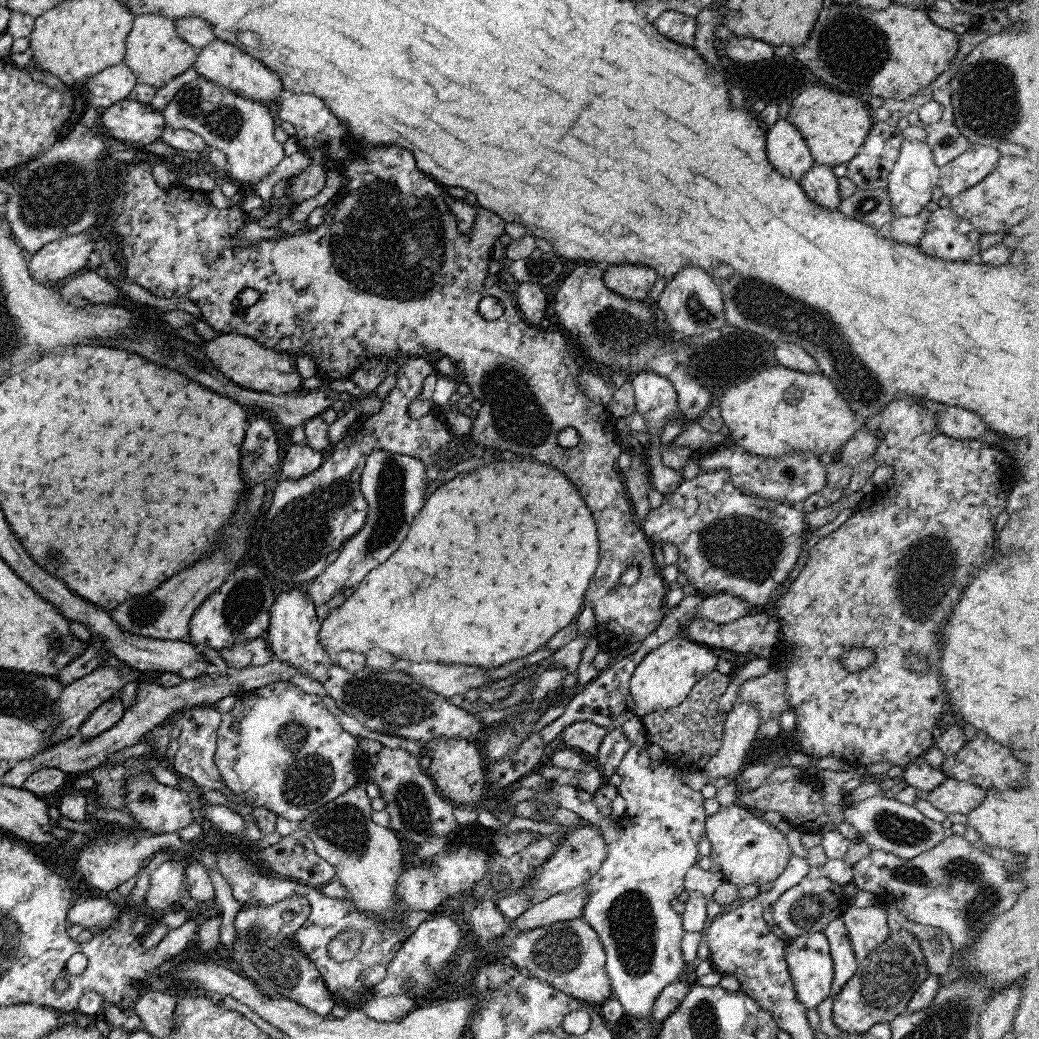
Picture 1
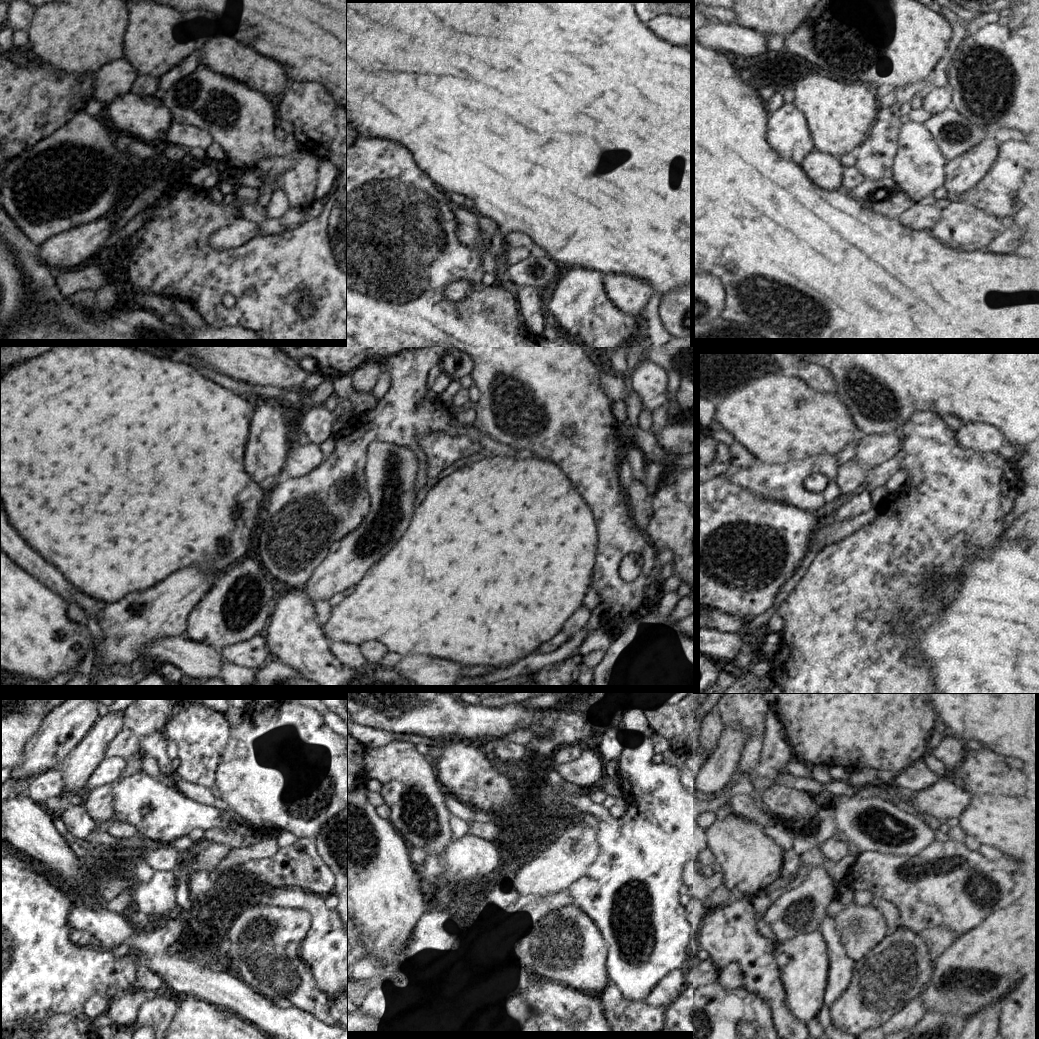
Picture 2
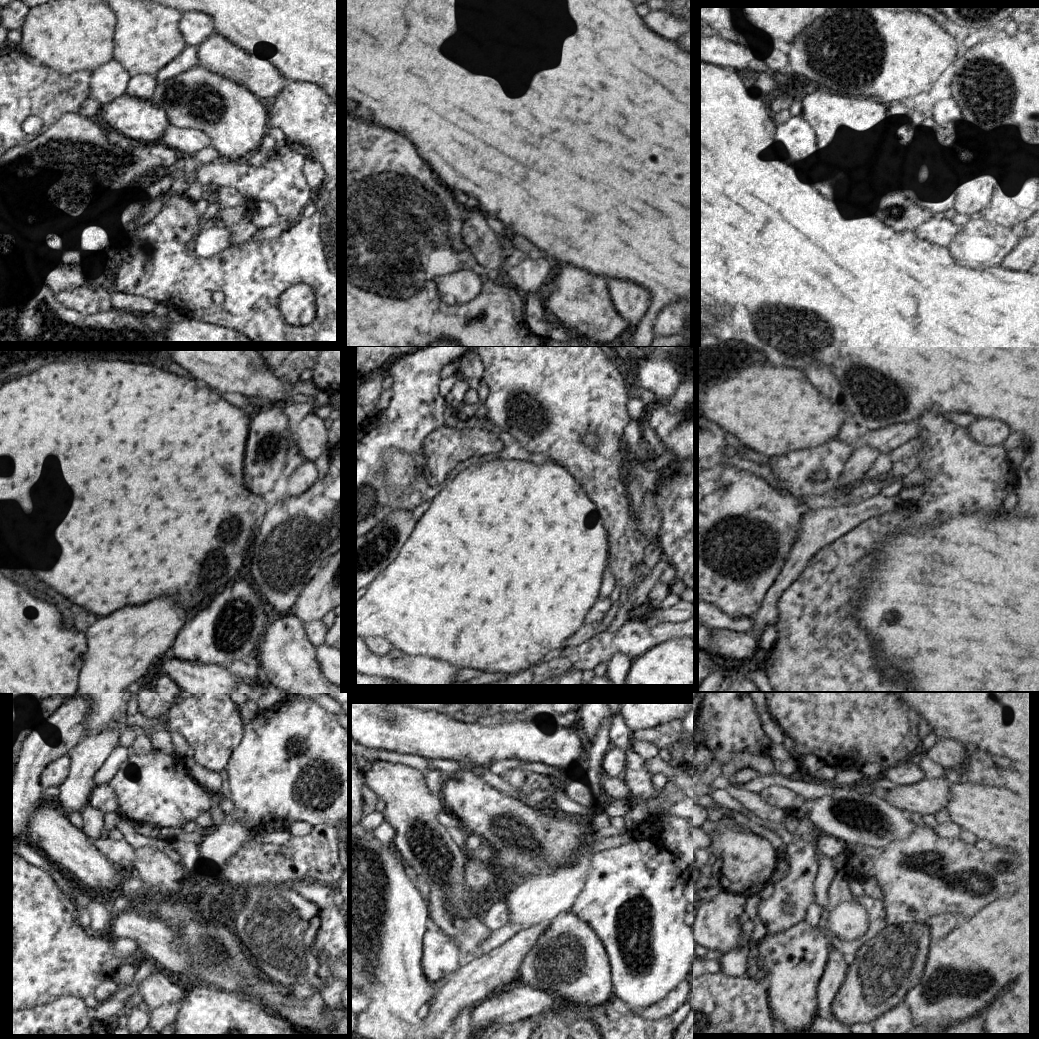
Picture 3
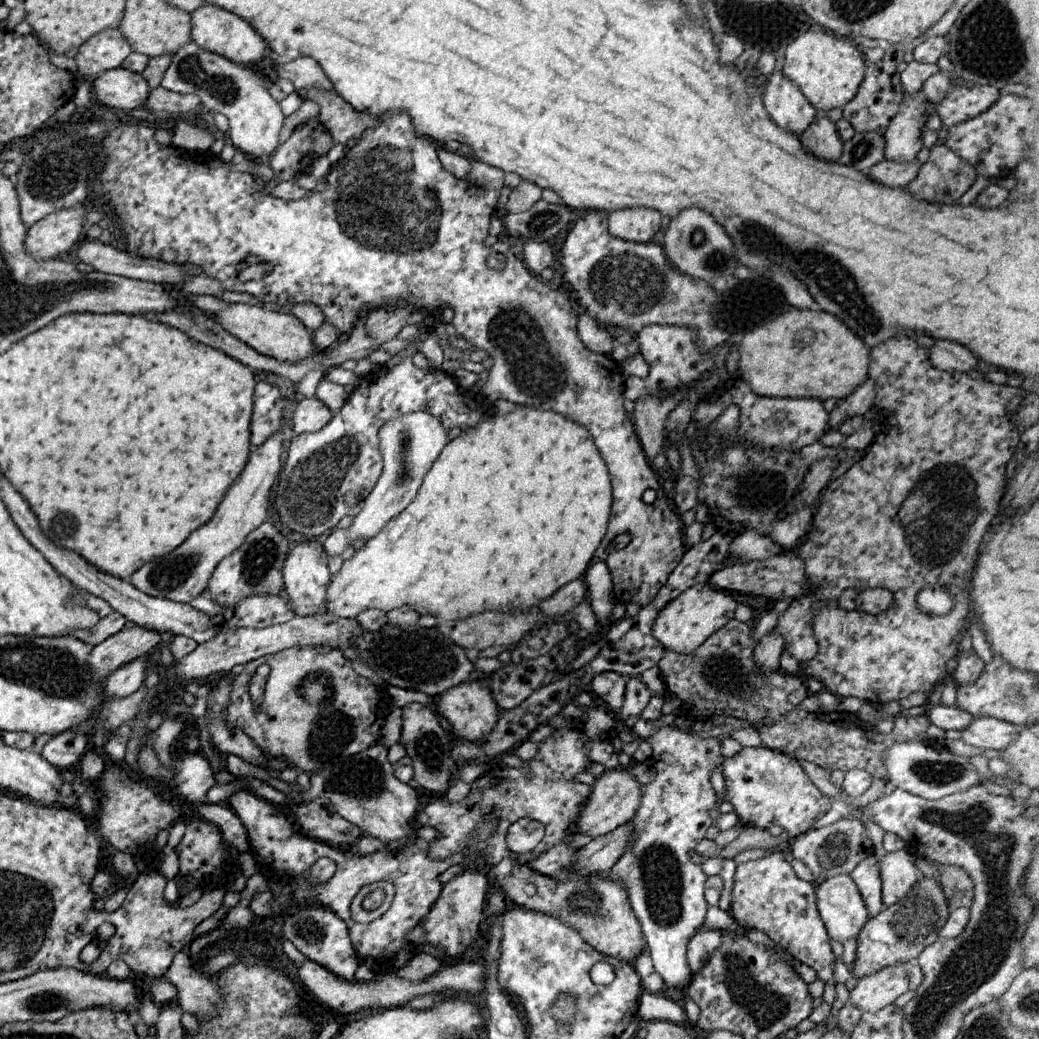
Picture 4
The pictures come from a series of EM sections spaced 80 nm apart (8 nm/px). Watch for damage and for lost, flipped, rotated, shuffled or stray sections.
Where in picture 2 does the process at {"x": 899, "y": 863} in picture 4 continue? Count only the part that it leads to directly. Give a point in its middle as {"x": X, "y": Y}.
{"x": 872, "y": 929}

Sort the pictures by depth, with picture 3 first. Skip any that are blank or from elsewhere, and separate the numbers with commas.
3, 2, 1, 4

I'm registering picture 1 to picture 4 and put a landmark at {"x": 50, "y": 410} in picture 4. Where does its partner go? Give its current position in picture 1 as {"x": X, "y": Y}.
{"x": 40, "y": 439}

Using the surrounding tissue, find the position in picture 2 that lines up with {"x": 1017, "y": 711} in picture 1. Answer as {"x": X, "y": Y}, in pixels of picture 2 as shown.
{"x": 1013, "y": 712}

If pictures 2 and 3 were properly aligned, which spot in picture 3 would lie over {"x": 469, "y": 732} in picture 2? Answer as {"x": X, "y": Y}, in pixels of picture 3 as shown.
{"x": 473, "y": 751}

